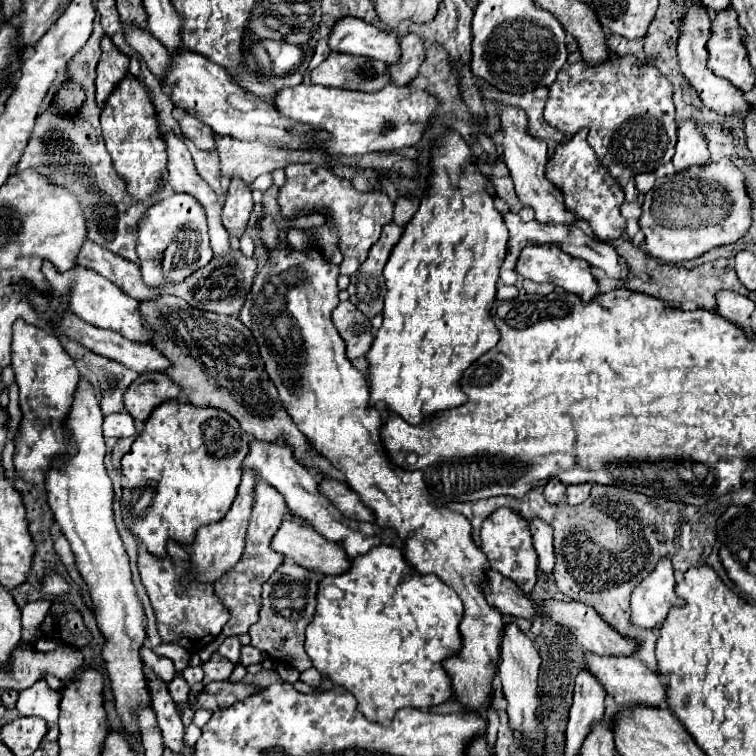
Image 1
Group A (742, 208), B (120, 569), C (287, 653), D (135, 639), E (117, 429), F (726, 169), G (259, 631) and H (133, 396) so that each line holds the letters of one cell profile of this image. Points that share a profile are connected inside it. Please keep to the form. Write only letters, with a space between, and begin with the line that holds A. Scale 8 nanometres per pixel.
A F
B D
C G
E
H

